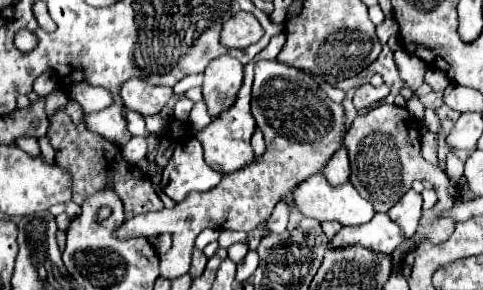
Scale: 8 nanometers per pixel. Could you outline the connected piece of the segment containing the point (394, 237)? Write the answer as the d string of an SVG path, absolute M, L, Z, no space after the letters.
M376 213L372 221L358 225L358 227L342 227L328 243L330 249L342 249L342 247L354 247L360 245L372 253L390 255L400 243L404 243L406 237L402 235L400 227L386 215Z

